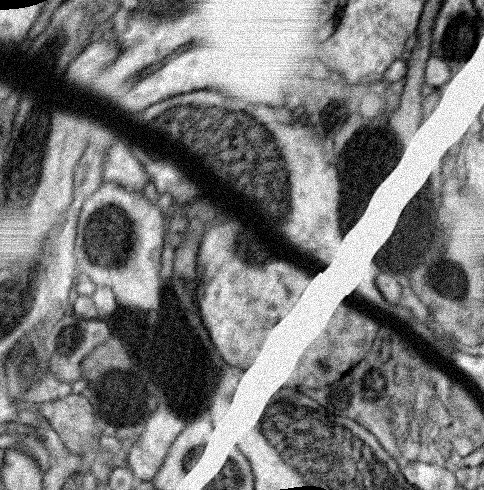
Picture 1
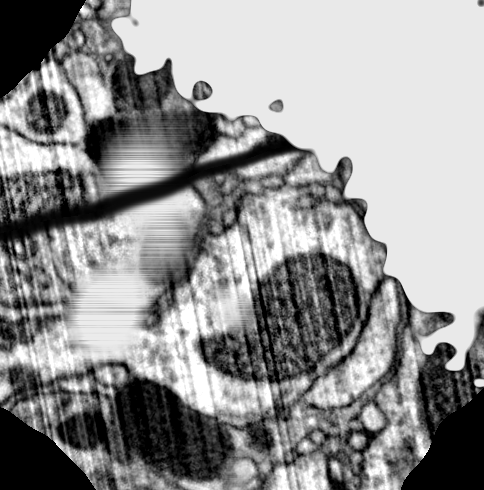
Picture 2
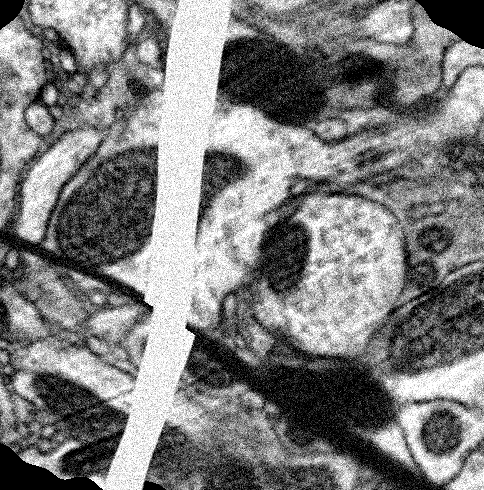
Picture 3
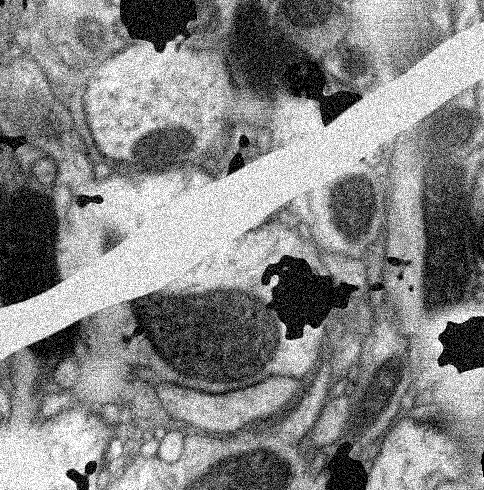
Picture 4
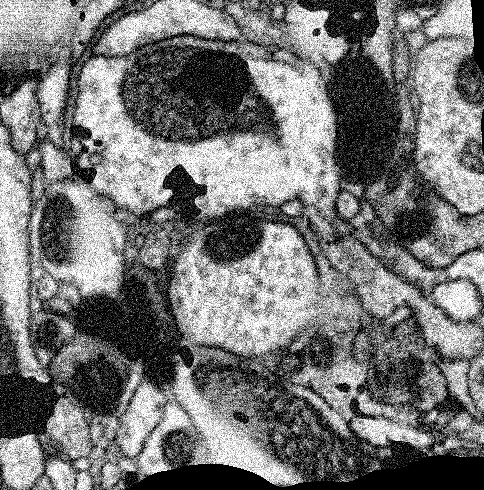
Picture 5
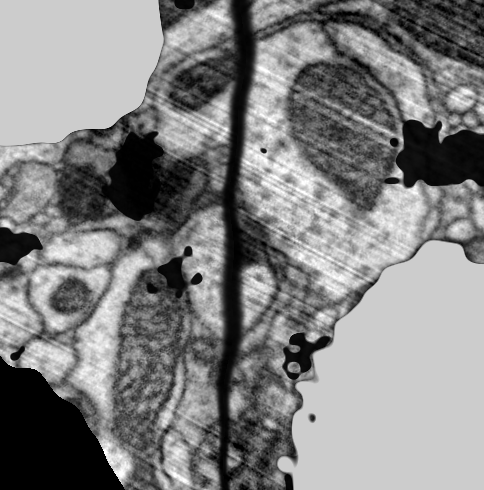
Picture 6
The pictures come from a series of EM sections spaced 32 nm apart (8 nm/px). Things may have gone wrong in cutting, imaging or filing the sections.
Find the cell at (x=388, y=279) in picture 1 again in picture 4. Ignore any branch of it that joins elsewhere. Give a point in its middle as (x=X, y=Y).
(x=43, y=169)

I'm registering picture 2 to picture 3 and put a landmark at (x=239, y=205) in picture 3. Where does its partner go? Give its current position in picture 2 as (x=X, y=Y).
(x=212, y=314)

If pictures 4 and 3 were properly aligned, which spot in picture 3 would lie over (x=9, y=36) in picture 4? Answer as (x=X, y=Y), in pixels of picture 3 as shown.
(x=475, y=166)

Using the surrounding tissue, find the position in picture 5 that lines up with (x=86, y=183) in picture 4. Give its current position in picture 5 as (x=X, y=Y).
(x=305, y=195)

